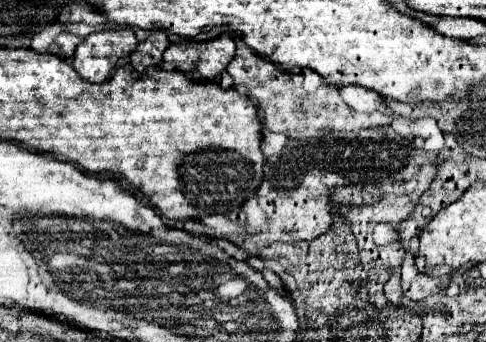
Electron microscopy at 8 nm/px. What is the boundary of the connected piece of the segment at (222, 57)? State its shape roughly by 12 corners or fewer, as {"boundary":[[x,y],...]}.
{"boundary":[[231,37],[181,41],[163,59],[189,79],[215,79],[235,55]]}

